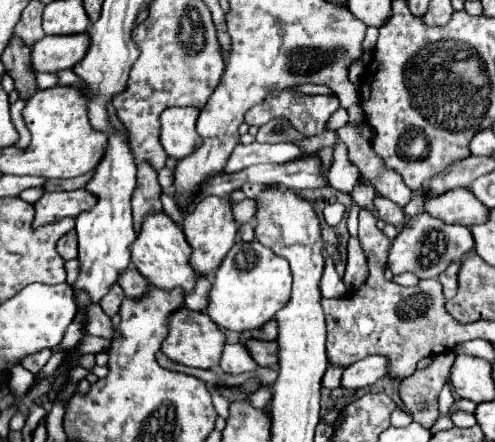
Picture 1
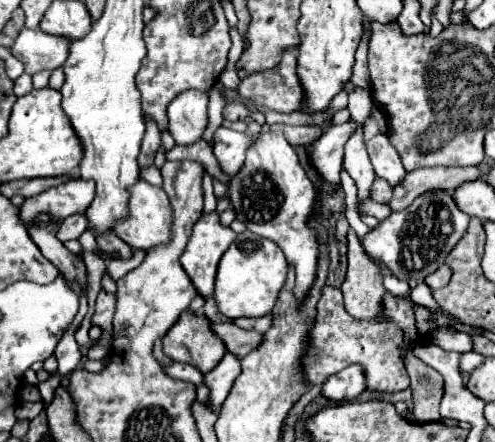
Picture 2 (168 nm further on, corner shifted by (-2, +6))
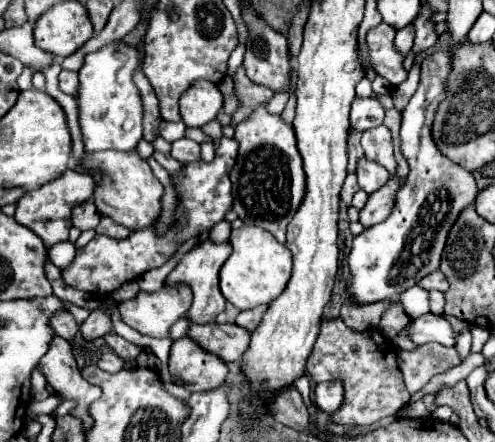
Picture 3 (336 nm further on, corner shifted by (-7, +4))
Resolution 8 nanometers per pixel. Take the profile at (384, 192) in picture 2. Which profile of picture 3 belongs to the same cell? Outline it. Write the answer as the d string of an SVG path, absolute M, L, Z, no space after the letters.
M366 158L360 160L356 174L358 174L360 188L368 194L374 194L376 190L380 190L380 186L384 186L384 182L388 182L388 178L390 178L390 174L384 170L384 166L370 162Z

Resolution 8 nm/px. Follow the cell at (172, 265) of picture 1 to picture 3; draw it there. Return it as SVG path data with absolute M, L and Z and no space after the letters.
M96 152L84 154L84 166L102 172L102 184L94 190L94 204L104 216L110 216L116 224L126 226L130 232L144 230L152 226L162 214L162 194L164 188L152 174L148 162L140 160L138 152Z

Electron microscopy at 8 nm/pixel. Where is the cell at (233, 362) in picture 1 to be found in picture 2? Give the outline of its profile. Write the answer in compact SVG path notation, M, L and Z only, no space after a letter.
M229 352L223 356L223 360L203 376L203 384L209 388L209 398L205 402L205 406L211 412L217 412L221 408L221 404L225 402L235 376L239 376L239 360L237 356L231 356Z

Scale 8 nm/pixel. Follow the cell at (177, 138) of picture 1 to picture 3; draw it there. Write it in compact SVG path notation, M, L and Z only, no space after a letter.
M208 80L194 82L180 98L180 116L186 128L202 128L216 118L222 108L222 94Z

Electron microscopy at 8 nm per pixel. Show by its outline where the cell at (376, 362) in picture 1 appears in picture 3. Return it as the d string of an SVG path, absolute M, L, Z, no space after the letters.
M322 382L314 390L316 404L324 412L336 412L344 404L344 382Z

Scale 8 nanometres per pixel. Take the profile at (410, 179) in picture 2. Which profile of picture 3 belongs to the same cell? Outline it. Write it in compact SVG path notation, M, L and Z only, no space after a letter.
M392 176L384 188L380 188L378 192L374 192L368 198L368 204L360 210L360 222L364 224L364 228L374 226L374 224L382 222L384 218L388 218L388 214L392 212L392 206L394 206L396 190L400 186L402 186L402 180Z

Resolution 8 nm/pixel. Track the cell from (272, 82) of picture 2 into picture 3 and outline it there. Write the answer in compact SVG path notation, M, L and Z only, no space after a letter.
M250 8L244 10L244 20L250 26L250 34L246 38L246 56L244 56L248 78L254 84L270 88L272 92L292 92L292 70L294 68L290 62L290 50L288 50L286 36L268 28L264 22L260 22Z

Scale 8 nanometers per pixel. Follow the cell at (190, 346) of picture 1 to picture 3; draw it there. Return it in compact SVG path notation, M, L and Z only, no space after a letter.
M184 336L172 342L170 362L172 378L186 390L214 390L228 378L228 366L214 354L204 354L202 346L196 346L192 338Z

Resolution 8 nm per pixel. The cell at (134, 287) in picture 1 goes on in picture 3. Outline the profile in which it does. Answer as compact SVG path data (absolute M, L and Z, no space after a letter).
M102 216L100 224L96 226L96 234L104 234L104 236L110 236L110 238L116 238L116 240L124 240L124 238L130 236L130 230L124 228L124 226L118 226L116 222L112 222L112 218Z

